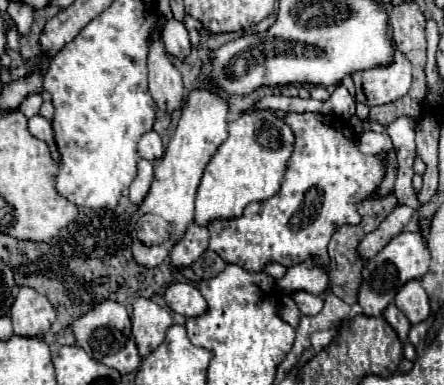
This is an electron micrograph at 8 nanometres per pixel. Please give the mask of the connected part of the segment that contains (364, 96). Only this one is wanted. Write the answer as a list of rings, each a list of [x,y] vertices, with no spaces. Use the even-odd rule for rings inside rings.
[[[394,48],[394,62],[390,62],[390,66],[362,70],[352,74],[352,80],[356,84],[356,100],[372,108],[378,104],[394,102],[410,90],[412,66],[408,58]]]

